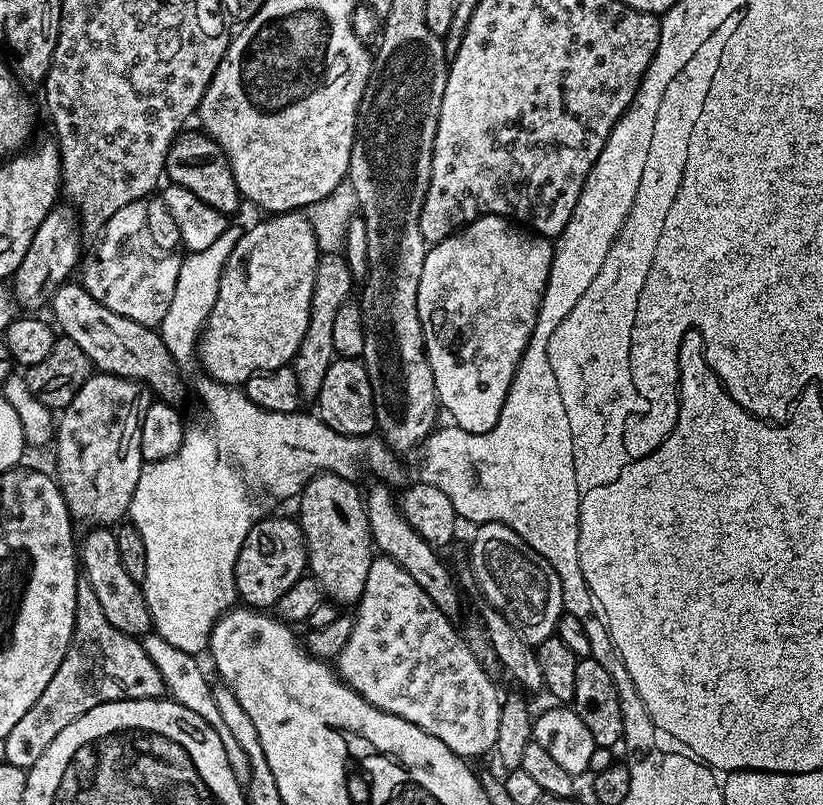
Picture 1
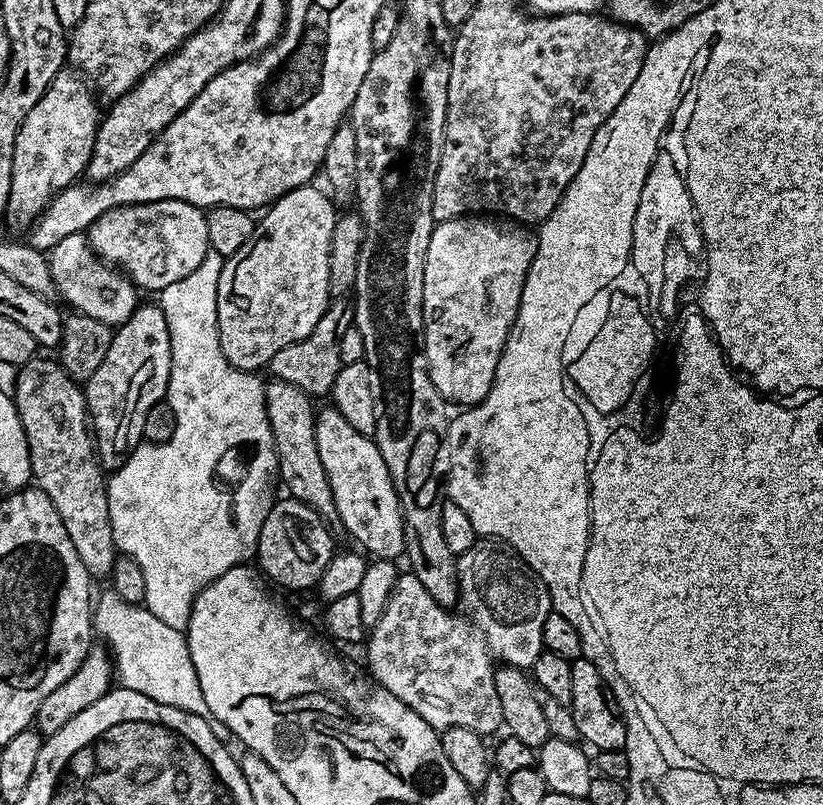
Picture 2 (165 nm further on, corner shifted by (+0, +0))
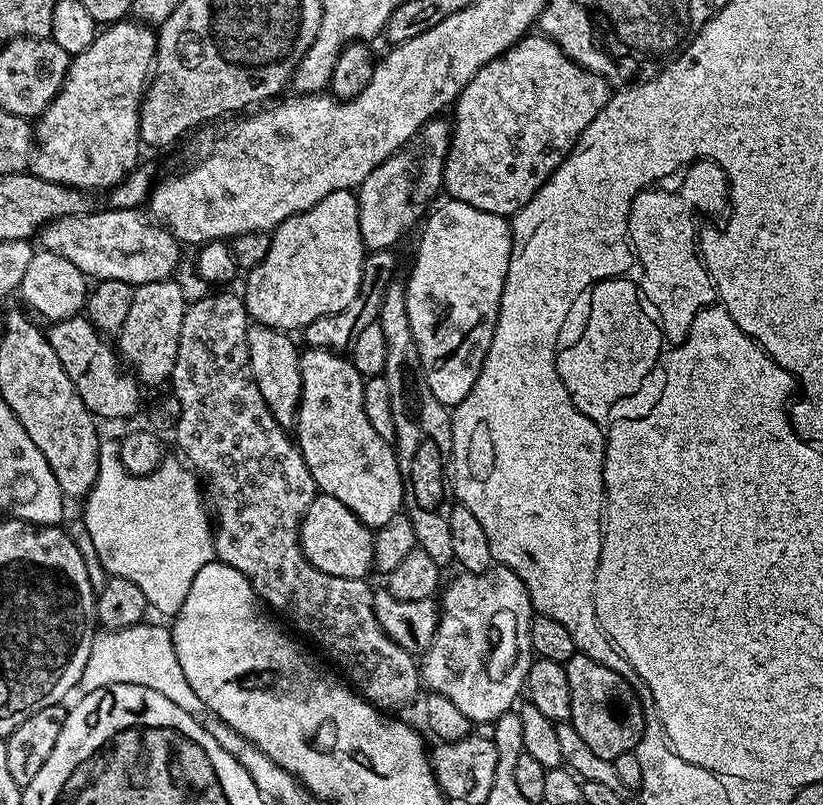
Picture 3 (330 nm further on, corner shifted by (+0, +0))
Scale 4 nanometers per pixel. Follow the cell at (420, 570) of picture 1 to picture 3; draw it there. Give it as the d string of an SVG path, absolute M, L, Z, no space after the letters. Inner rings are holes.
M308 348L300 358L301 400L294 425L294 440L304 455L306 466L314 478L317 489L325 496L338 498L370 529L386 526L404 508L404 483L398 470L395 447L378 438L374 426L366 418L362 404L365 377L352 364L347 355L326 348Z

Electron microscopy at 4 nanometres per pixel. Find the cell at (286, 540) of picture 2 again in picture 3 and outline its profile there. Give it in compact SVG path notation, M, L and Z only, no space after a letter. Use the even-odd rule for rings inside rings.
M318 494L310 502L300 520L300 549L302 554L322 574L338 578L365 579L374 568L374 532L338 498Z

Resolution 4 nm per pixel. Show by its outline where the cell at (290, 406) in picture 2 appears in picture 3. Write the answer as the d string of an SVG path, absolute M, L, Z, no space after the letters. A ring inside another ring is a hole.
M253 323L248 330L248 357L254 382L265 399L267 408L274 415L274 420L291 429L295 425L297 408L301 400L300 350L291 340L287 331L278 328L265 328Z

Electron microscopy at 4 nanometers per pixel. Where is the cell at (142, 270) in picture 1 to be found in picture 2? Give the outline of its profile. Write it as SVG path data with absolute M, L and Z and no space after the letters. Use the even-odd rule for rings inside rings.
M85 233L66 234L62 242L47 253L50 274L53 276L55 291L68 304L73 304L81 316L89 316L103 324L119 326L134 314L138 307L138 289L123 271L104 263L88 245Z

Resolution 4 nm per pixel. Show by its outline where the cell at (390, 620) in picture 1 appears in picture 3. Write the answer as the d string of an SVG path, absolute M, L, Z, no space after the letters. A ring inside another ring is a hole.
M493 566L484 572L464 572L446 588L443 589L444 597L442 592L438 600L440 624L430 646L418 660L420 679L429 693L437 692L450 698L450 702L454 702L454 706L458 706L458 710L462 710L473 725L488 726L502 718L502 714L513 711L516 695L525 691L524 680L534 659L530 642L534 609L530 594L522 578L518 578L514 570L503 566Z

